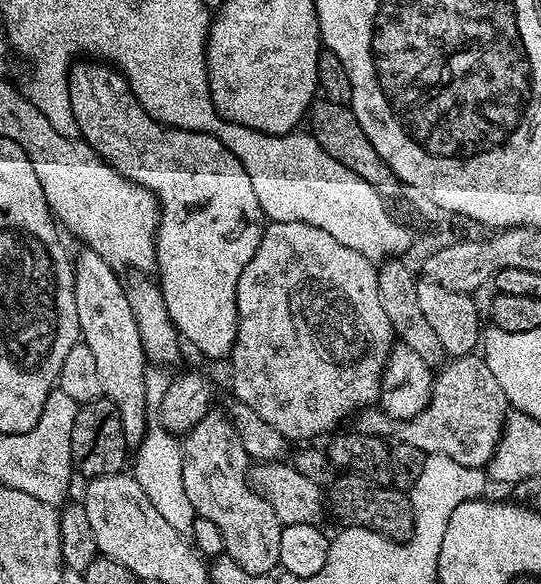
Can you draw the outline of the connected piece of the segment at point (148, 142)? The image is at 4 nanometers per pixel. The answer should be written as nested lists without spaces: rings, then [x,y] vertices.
[[[79,60],[68,74],[69,100],[77,120],[79,138],[91,145],[121,176],[153,194],[159,202],[159,226],[155,229],[155,264],[157,285],[163,292],[165,308],[176,330],[207,358],[226,359],[237,336],[237,280],[245,272],[245,264],[253,260],[261,244],[265,219],[257,204],[249,172],[241,168],[241,160],[208,134],[175,130],[162,126],[137,100],[127,79],[114,65],[98,60]]]

